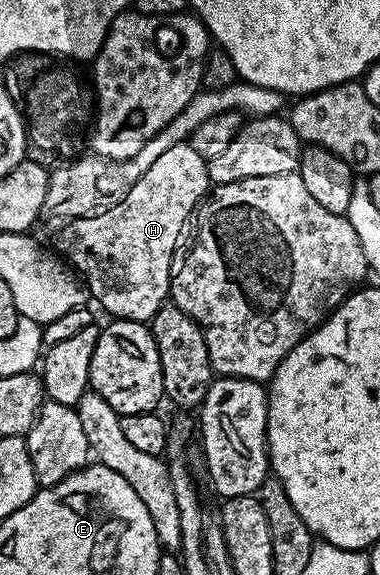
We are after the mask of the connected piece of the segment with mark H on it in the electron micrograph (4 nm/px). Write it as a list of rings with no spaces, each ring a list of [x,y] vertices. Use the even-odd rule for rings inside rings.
[[[190,142],[178,143],[165,149],[165,153],[153,161],[145,177],[141,177],[141,181],[137,181],[137,185],[133,185],[133,189],[129,189],[129,193],[125,193],[123,200],[113,205],[113,209],[64,222],[55,239],[54,250],[82,276],[90,298],[96,299],[108,311],[108,316],[150,324],[152,317],[169,299],[179,234],[208,191],[207,160],[191,147]]]

